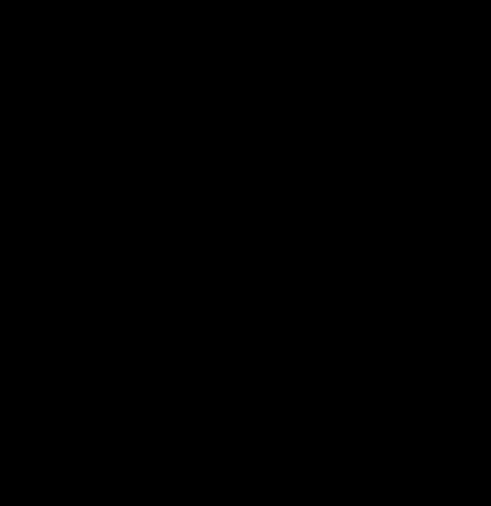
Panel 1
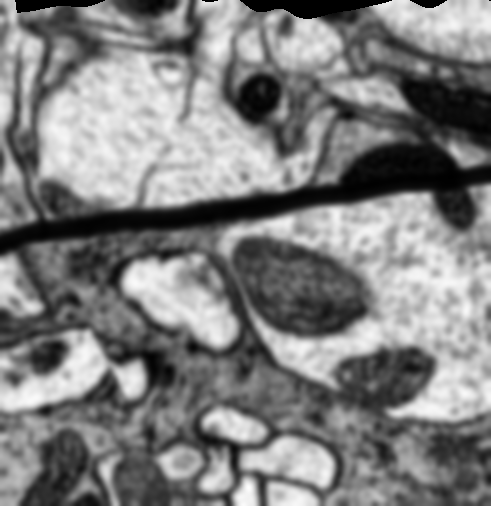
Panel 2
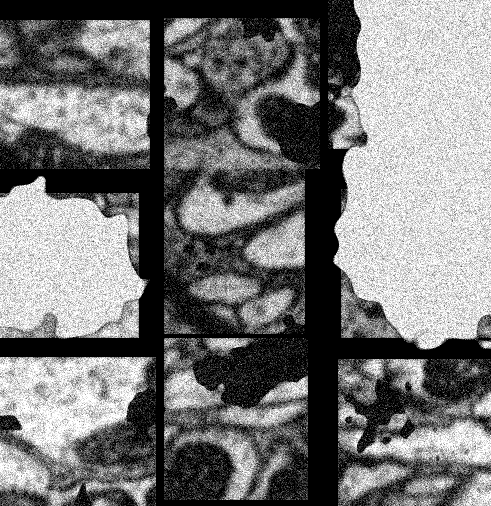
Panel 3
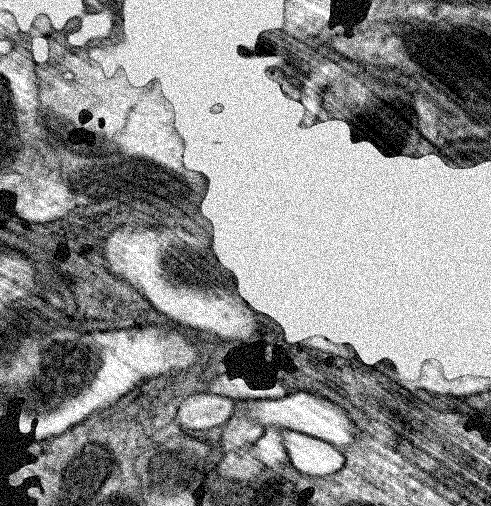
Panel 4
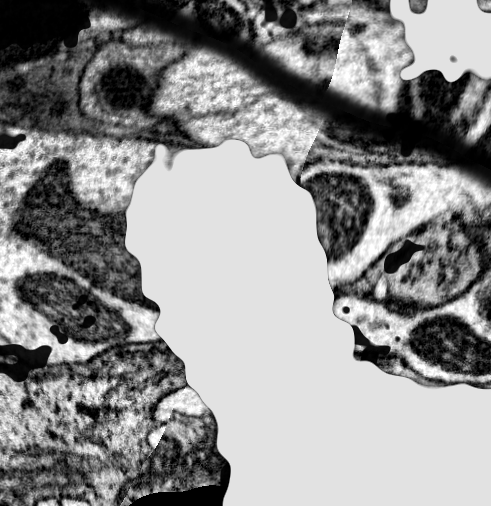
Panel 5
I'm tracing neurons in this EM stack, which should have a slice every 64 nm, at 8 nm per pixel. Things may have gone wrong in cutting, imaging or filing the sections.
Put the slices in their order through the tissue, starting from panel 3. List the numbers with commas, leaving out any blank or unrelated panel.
3, 5, 4, 2

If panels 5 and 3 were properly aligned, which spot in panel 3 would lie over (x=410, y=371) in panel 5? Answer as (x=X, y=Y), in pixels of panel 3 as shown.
(x=231, y=144)

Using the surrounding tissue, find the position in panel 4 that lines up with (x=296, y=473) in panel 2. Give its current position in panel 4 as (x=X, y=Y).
(x=317, y=429)

